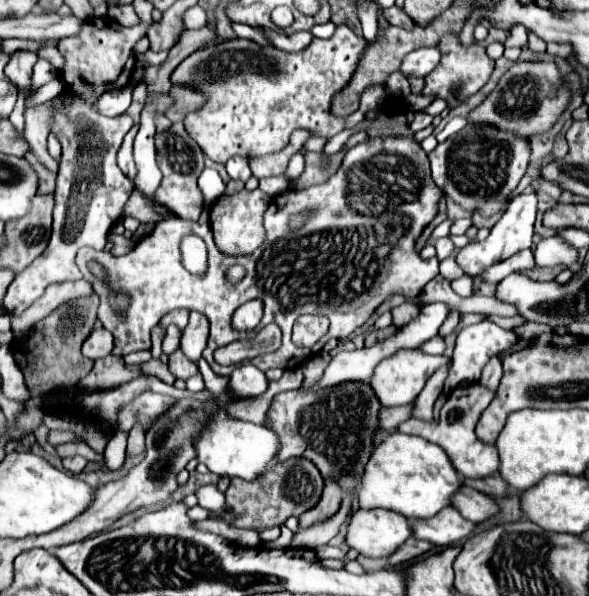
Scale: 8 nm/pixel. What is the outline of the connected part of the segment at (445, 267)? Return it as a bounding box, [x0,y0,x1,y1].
[441,249,463,281]

